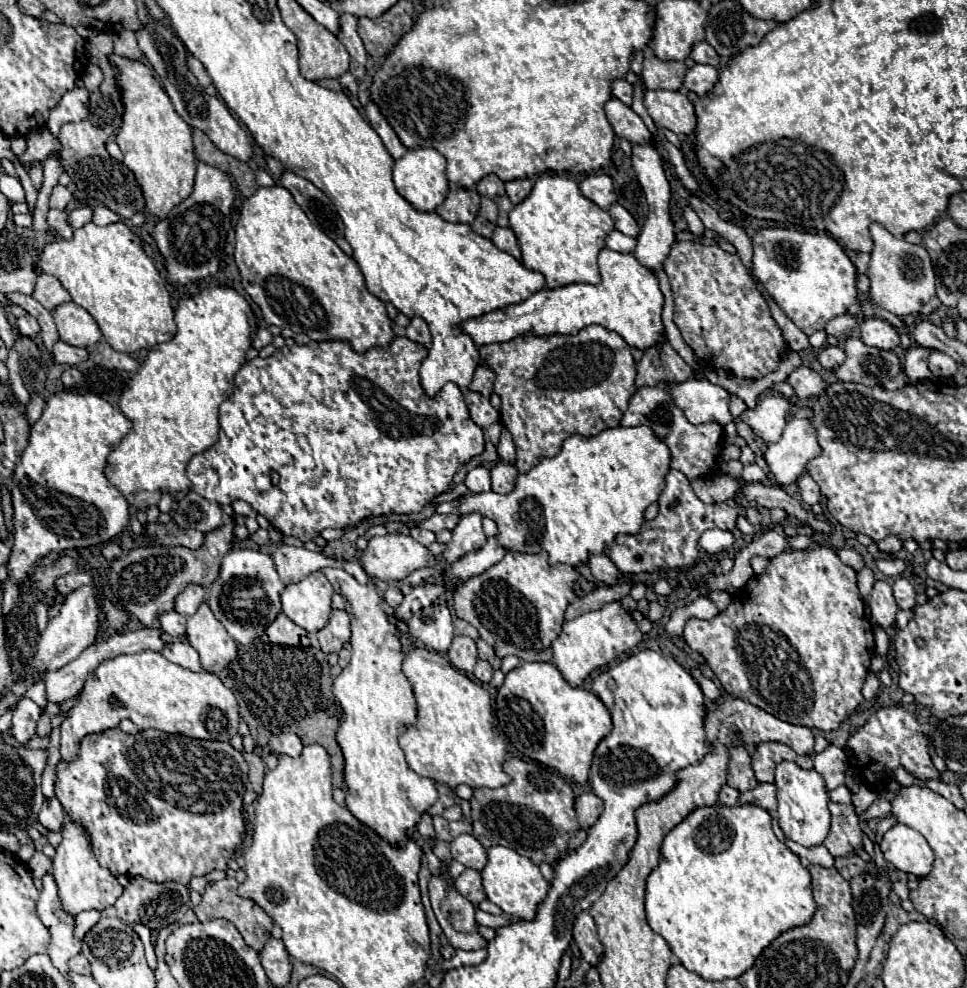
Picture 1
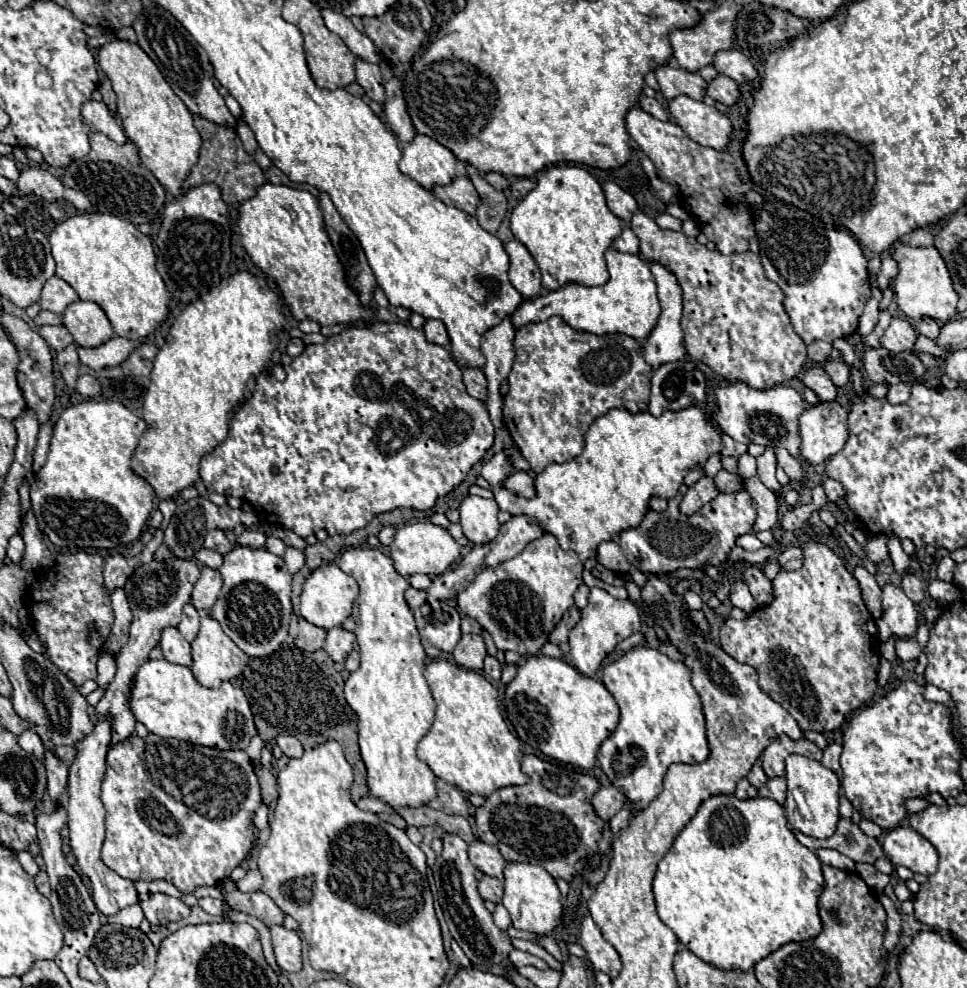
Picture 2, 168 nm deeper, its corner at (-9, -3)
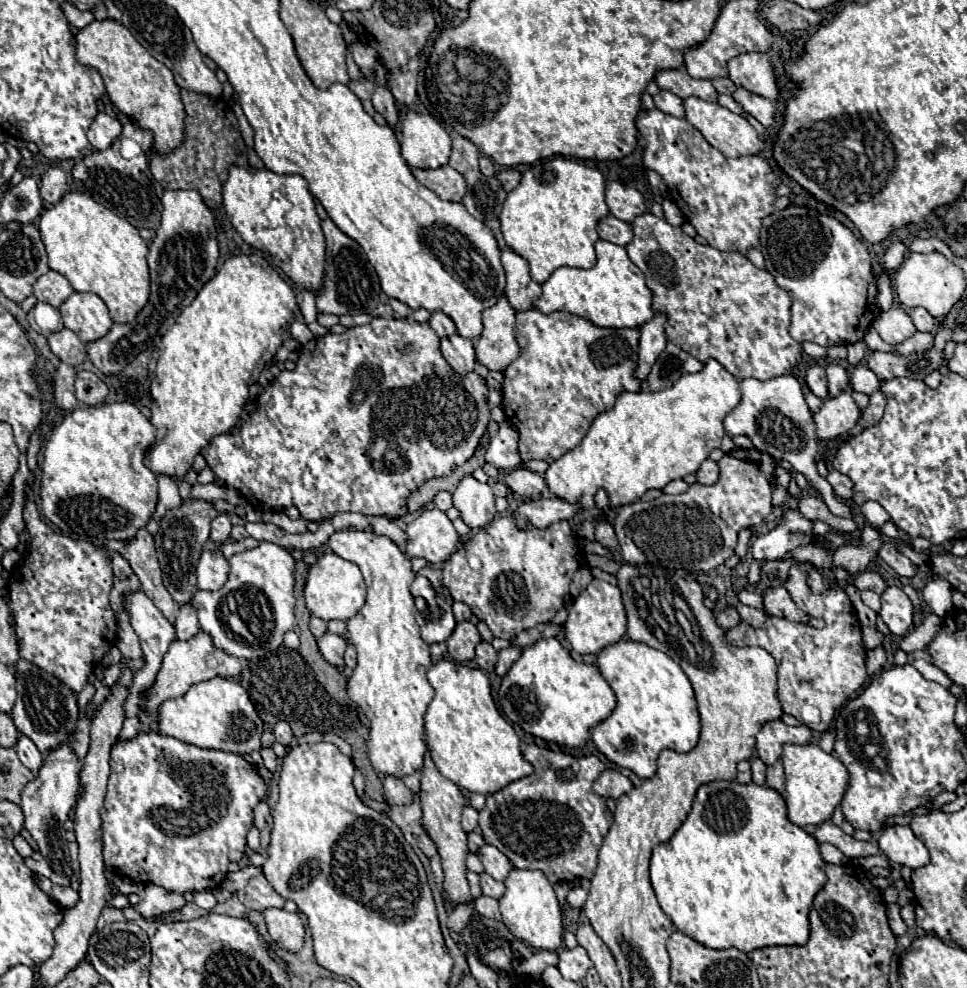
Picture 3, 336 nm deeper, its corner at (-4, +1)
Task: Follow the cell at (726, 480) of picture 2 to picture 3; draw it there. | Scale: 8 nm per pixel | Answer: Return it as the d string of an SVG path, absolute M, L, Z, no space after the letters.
M707 458L701 464L701 468L695 472L695 476L697 476L697 482L699 484L715 484L717 478L719 478L719 466L713 460Z

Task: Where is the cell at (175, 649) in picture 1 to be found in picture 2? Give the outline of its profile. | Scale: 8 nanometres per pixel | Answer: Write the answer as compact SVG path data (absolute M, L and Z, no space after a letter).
M168 628L168 630L162 632L160 646L162 646L162 654L164 654L164 658L168 662L182 664L182 666L190 666L192 664L190 642L186 642L184 636L176 628Z

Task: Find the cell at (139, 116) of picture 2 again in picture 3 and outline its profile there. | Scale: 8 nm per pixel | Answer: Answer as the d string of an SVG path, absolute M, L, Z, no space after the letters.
M107 18L93 20L85 28L79 28L75 34L75 58L101 74L109 100L123 114L131 116L137 126L153 132L153 146L157 152L165 154L183 142L185 110L171 70L155 60L121 22Z

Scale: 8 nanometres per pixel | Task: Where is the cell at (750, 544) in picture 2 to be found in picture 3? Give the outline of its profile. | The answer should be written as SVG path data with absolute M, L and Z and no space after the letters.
M789 508L783 512L775 528L753 542L751 556L755 560L789 558L795 548L811 542L817 542L813 534L813 520L807 520L797 508Z

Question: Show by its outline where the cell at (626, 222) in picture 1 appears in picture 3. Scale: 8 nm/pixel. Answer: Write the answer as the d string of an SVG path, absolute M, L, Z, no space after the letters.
M645 212L641 216L637 216L633 222L631 222L631 228L633 228L633 240L627 244L627 254L629 258L633 260L633 264L637 264L637 268L643 272L645 276L645 284L647 288L651 290L651 296L653 296L653 310L655 312L663 312L667 316L665 320L665 334L667 334L667 340L673 342L675 346L679 346L681 350L689 352L691 356L695 356L697 360L705 362L709 358L715 358L725 370L729 370L735 378L743 380L743 378L757 378L757 380L769 380L769 378L775 378L775 376L781 376L785 372L789 372L797 360L801 358L801 344L797 340L791 338L789 334L789 320L791 320L791 296L787 296L787 292L783 292L783 288L779 288L775 284L775 278L767 272L767 270L761 270L757 266L753 266L743 254L739 252L721 252L721 250L715 250L711 246L703 246L703 244L697 244L691 236L687 236L679 226L671 226L665 218L657 218L653 216L651 212Z

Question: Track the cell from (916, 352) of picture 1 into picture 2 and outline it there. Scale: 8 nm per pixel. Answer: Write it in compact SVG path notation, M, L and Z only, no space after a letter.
M896 384L896 386L890 386L886 400L890 400L892 404L902 404L902 402L906 402L906 400L910 398L910 388L912 388L910 384Z

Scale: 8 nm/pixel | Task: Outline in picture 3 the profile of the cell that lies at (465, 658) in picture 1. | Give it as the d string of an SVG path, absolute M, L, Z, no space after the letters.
M461 622L455 626L453 634L447 640L449 656L455 662L469 662L475 658L475 646L481 642L481 636L471 622Z

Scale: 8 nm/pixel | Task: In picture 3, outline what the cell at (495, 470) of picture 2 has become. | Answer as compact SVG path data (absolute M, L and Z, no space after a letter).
M501 422L499 424L499 434L491 438L491 444L487 448L485 460L495 464L499 470L513 470L521 466L521 456L517 450L519 434L515 428L511 428L511 422Z

